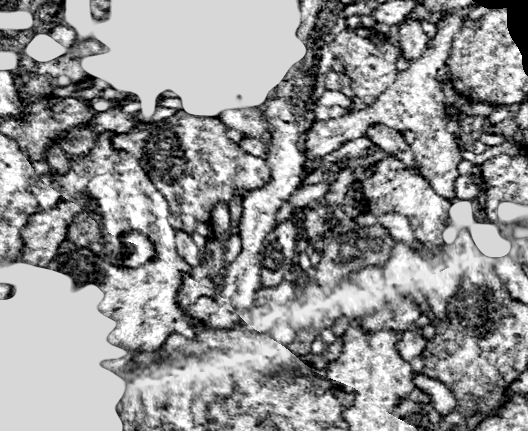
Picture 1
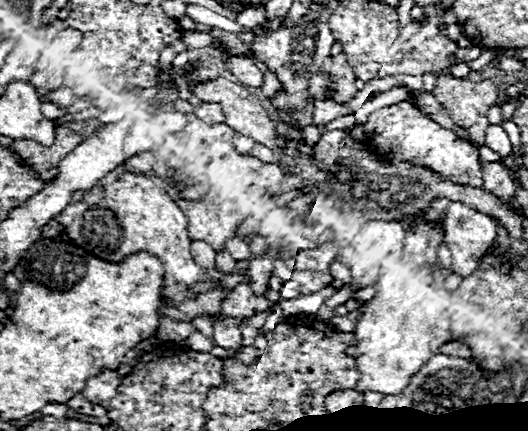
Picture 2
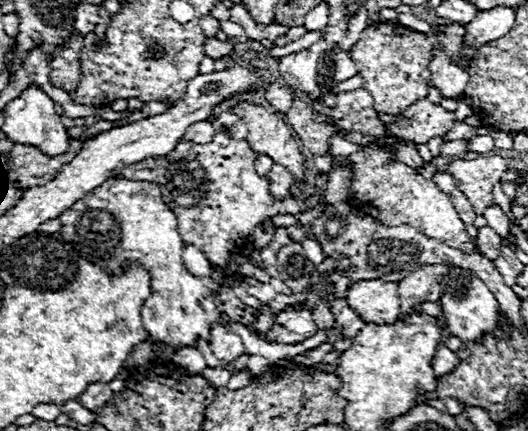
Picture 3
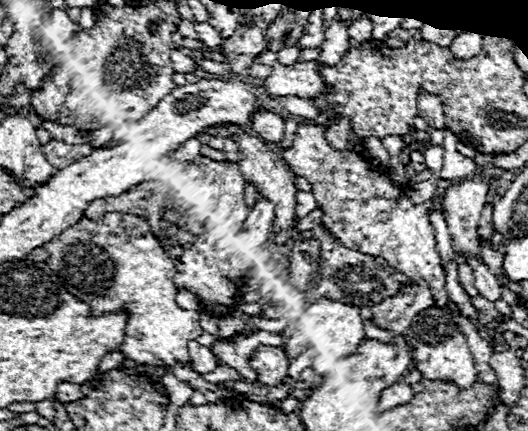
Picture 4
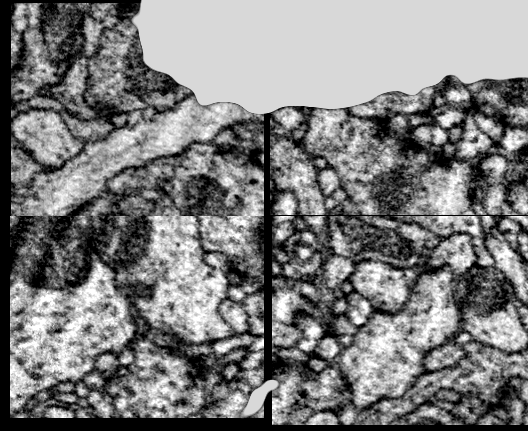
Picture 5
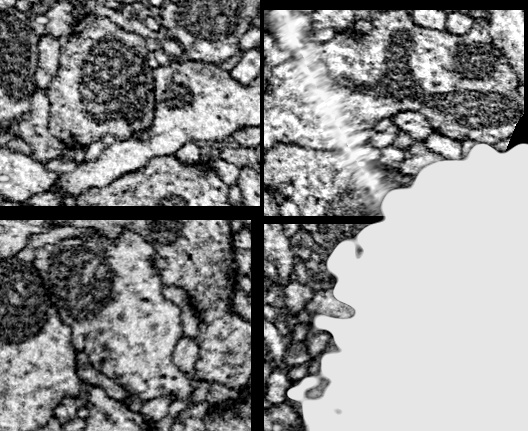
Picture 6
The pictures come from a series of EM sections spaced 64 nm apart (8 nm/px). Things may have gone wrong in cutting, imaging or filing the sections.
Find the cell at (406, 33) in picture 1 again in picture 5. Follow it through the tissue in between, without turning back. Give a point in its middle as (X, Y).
(458, 97)

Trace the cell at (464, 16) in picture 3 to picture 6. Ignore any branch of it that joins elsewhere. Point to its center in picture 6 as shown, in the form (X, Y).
(427, 17)

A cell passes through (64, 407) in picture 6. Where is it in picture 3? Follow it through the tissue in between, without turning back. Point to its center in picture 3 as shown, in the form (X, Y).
(98, 394)

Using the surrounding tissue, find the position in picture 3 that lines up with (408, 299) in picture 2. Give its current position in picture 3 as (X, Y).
(390, 352)

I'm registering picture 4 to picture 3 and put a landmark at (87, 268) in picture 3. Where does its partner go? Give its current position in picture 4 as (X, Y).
(74, 298)

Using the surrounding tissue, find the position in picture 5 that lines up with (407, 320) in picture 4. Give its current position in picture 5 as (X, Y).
(451, 281)

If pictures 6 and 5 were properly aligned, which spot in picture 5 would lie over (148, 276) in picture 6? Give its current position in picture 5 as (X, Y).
(185, 239)

